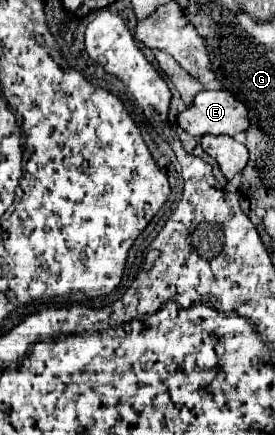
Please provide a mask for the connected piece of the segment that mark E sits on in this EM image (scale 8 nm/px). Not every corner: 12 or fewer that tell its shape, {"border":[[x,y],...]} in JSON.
{"border":[[200,91],[178,125],[194,135],[248,129],[228,91]]}

